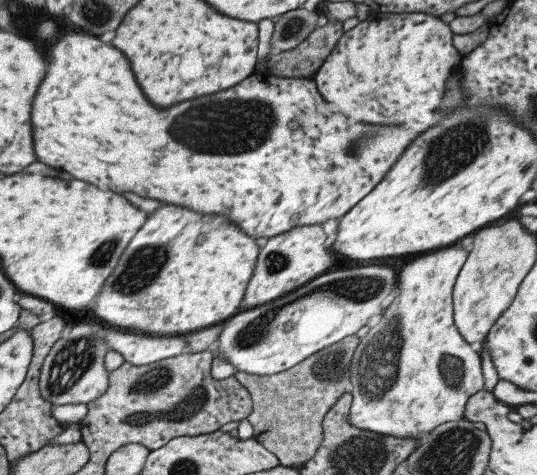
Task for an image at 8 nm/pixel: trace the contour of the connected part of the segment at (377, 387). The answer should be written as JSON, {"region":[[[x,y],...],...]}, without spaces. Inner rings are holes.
{"region":[[[446,248],[446,250],[440,250],[440,252],[436,252],[436,254],[418,256],[416,260],[412,260],[408,266],[404,266],[404,268],[397,273],[397,287],[398,290],[400,290],[398,297],[396,297],[394,302],[390,303],[390,306],[386,308],[386,312],[383,310],[383,318],[380,322],[361,338],[351,358],[349,378],[352,383],[351,395],[353,399],[348,413],[348,420],[352,426],[361,428],[362,430],[369,430],[370,432],[377,432],[378,434],[395,436],[395,438],[407,438],[407,436],[410,436],[411,438],[422,439],[425,438],[427,433],[432,432],[434,428],[441,424],[465,418],[467,400],[473,394],[480,392],[485,385],[481,367],[481,356],[478,353],[478,349],[465,341],[459,333],[453,319],[453,290],[456,278],[463,264],[466,262],[467,254],[468,252],[462,248]]]}

